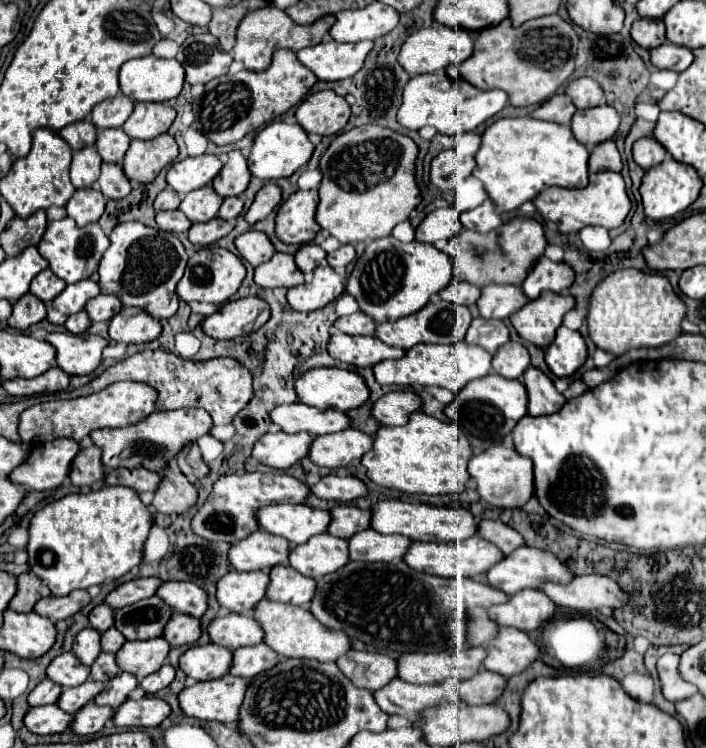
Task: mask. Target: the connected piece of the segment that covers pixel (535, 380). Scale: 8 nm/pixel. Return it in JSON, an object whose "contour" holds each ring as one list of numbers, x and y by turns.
{"contour":[[530,366,524,372,522,382,528,392,528,414,532,414,532,416,554,414,564,406,566,398,554,388,552,380,538,368]]}

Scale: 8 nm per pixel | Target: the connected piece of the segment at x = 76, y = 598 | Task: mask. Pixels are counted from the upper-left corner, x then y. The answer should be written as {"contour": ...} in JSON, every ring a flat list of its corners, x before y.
{"contour":[[76,590,76,592,70,592,68,596,62,596,62,598,54,598,54,596,40,598,34,606,34,612,50,618,52,622,56,622,56,620,64,620,64,618,76,614,88,602,90,602,88,592,86,590]]}

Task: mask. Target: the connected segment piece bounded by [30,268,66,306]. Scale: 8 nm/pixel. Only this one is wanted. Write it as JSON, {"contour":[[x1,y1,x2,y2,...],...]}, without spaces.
{"contour":[[48,268,44,272,40,272,40,276,36,276,36,280,32,280,30,284,30,292,40,298,46,306,52,304,52,300,66,288,66,284,56,278]]}

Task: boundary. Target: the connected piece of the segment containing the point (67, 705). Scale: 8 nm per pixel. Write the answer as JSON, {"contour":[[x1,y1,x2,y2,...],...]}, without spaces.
{"contour":[[86,680,84,684,76,686,76,688,64,688,56,706,68,714,74,714,78,712,84,704,92,702,94,696,104,688,104,684,100,682,94,682,94,680]]}

